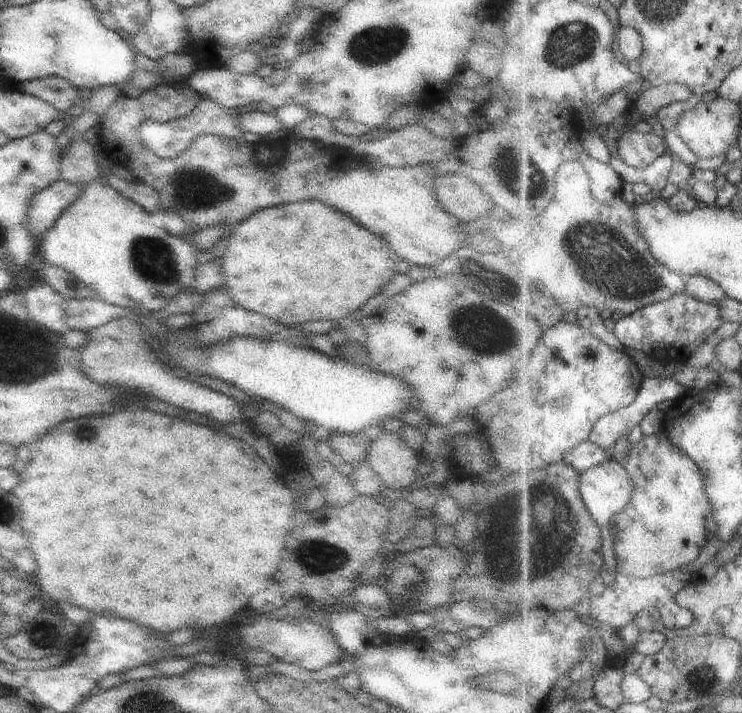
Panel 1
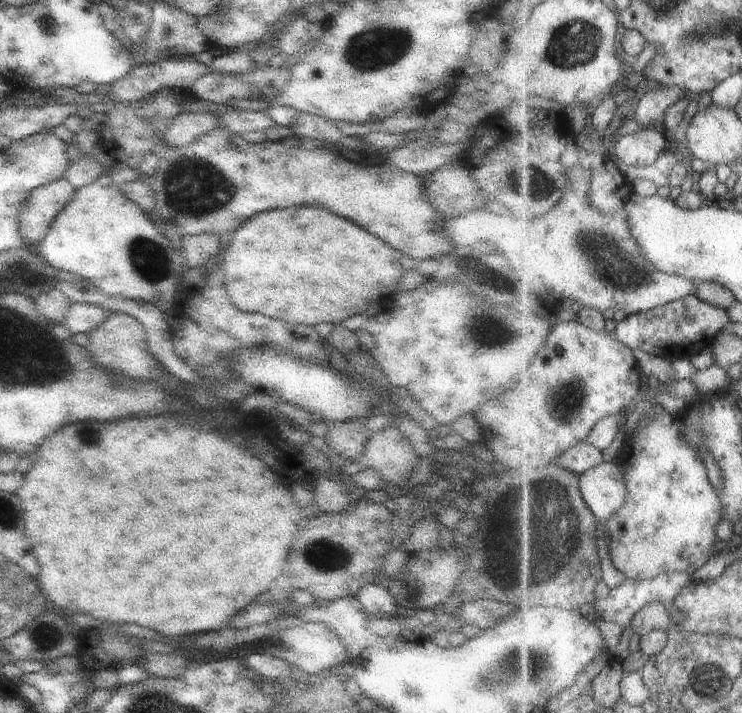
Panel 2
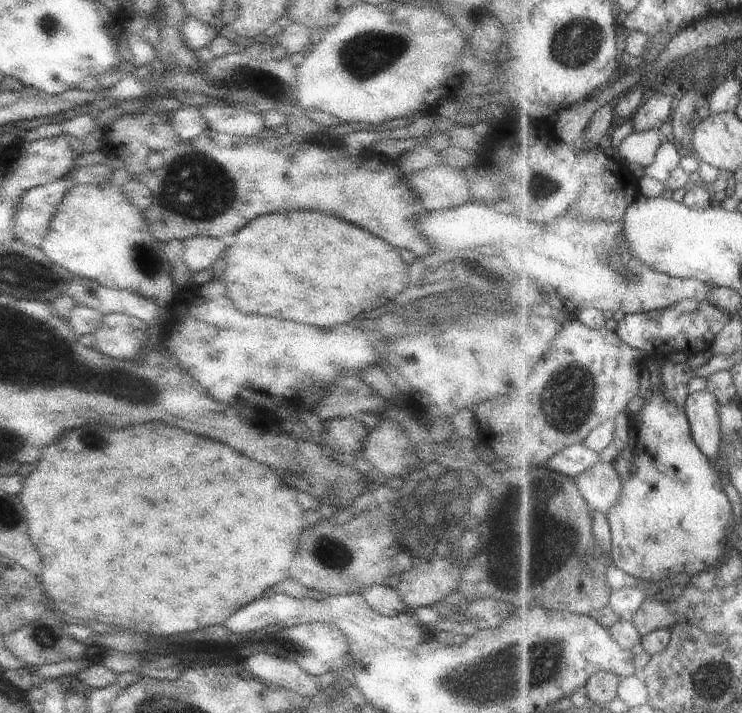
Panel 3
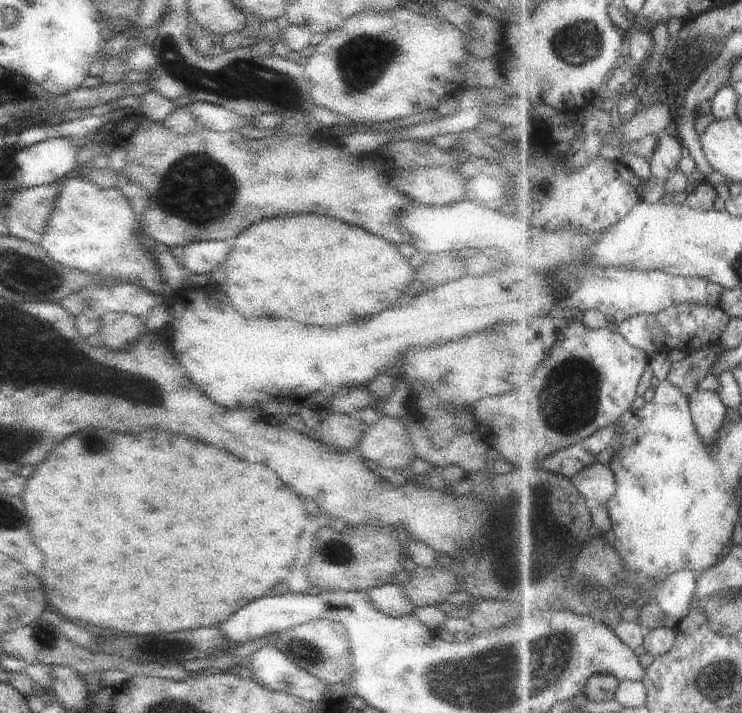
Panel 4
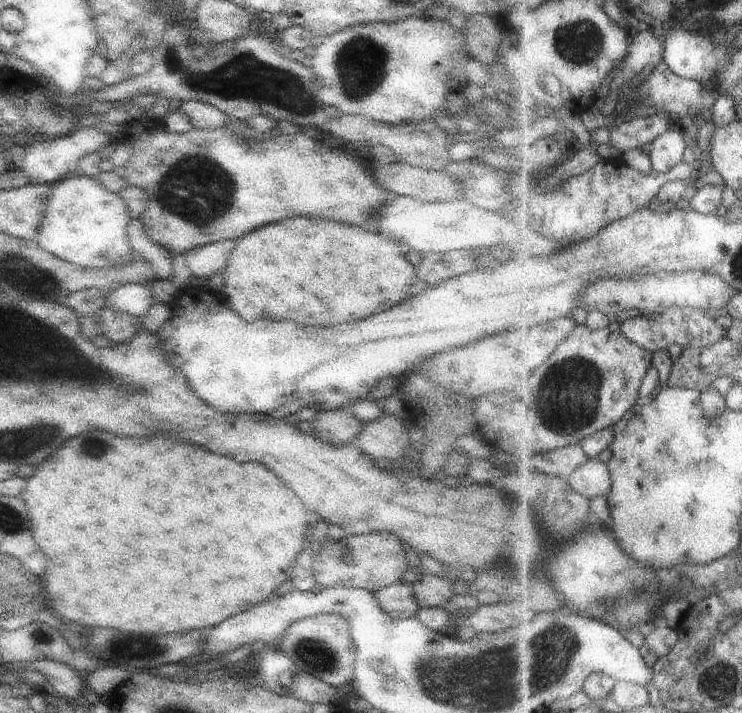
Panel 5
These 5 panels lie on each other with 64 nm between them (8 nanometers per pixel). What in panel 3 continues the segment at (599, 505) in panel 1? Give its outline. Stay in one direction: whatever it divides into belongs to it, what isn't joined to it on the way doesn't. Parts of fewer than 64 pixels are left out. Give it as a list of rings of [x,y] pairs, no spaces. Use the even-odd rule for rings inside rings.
[[[599,462],[578,474],[576,483],[588,502],[589,510],[609,514],[621,496],[621,476],[613,463]]]

